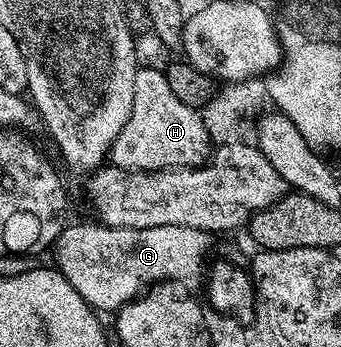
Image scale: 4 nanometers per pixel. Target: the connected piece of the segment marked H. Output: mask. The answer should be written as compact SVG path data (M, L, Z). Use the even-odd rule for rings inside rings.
M141 65L134 76L134 104L130 120L118 132L112 145L111 165L123 170L181 170L187 166L203 166L214 149L195 106L182 104L170 92L168 75L163 69Z

